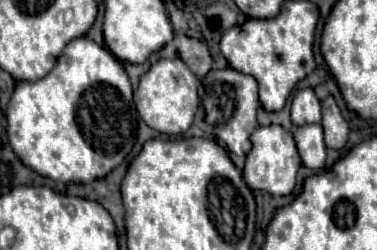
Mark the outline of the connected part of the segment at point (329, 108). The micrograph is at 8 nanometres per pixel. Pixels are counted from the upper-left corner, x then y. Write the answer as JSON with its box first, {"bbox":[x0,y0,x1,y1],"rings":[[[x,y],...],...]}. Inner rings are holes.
{"bbox":[321,96,349,150],"rings":[[[327,96],[321,104],[323,104],[323,122],[321,122],[321,126],[323,126],[323,132],[325,132],[327,148],[341,150],[347,142],[347,136],[349,136],[349,124],[341,116],[341,110],[339,110],[337,102],[333,100],[333,96]]]}

